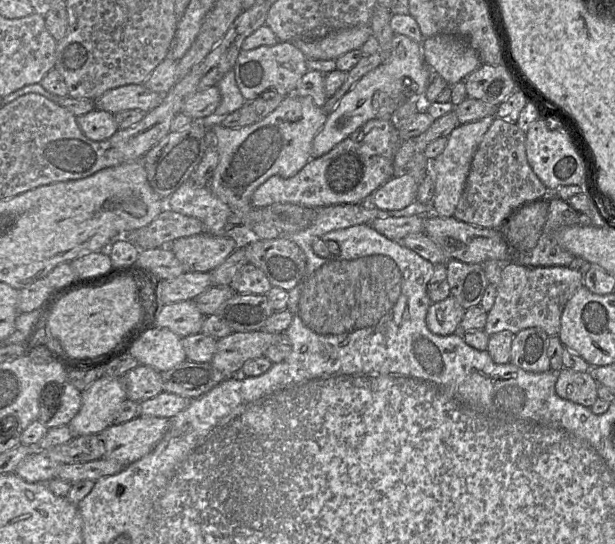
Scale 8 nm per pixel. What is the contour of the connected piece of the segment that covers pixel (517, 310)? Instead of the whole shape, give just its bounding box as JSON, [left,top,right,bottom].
[484,263,583,336]

